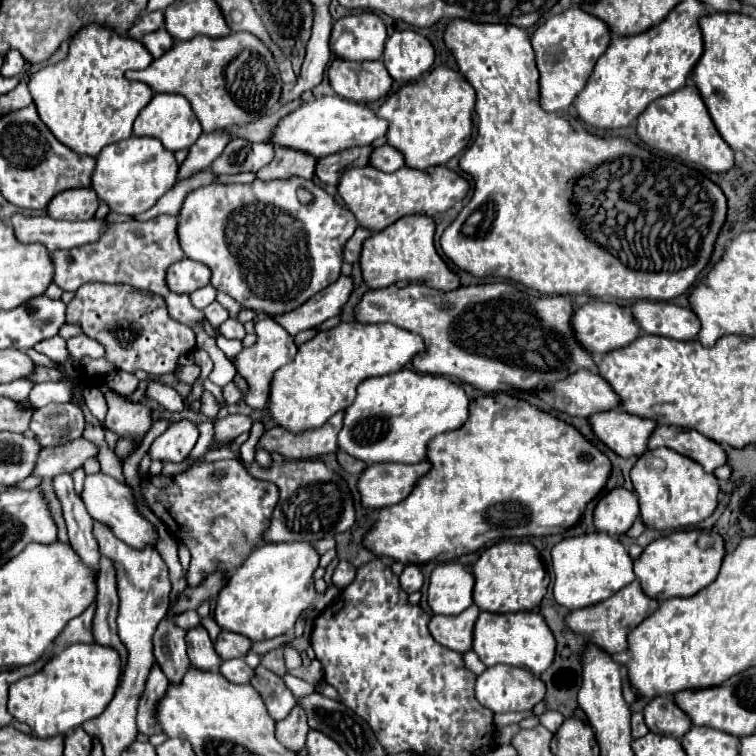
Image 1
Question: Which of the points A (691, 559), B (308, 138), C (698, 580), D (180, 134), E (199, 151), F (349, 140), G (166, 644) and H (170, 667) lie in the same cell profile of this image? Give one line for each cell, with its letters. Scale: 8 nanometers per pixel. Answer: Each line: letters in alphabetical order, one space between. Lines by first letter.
A C
B F
D
E
G H

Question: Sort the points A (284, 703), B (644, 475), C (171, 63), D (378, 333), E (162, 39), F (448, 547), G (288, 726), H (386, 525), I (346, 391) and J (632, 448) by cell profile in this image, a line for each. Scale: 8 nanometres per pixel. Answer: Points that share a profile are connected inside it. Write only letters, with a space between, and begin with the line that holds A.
A
B
C
D I
E
F H
G
J

